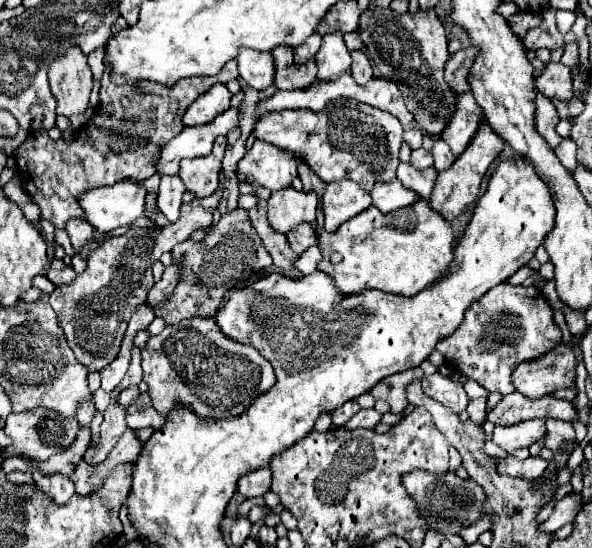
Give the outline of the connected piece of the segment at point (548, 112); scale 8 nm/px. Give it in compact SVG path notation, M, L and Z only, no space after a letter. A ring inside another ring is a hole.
M536 90L536 116L534 116L534 124L536 124L536 132L552 146L552 148L556 148L560 142L562 142L562 138L556 134L556 130L554 130L554 126L556 126L556 122L560 120L558 118L558 114L556 114L556 108L552 106L552 102L548 100L548 98L544 98L538 90Z

